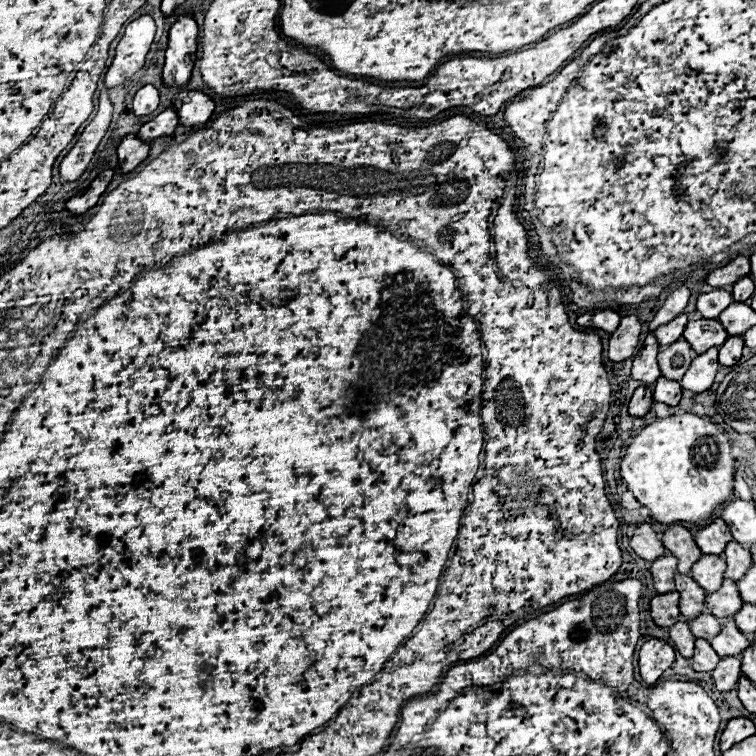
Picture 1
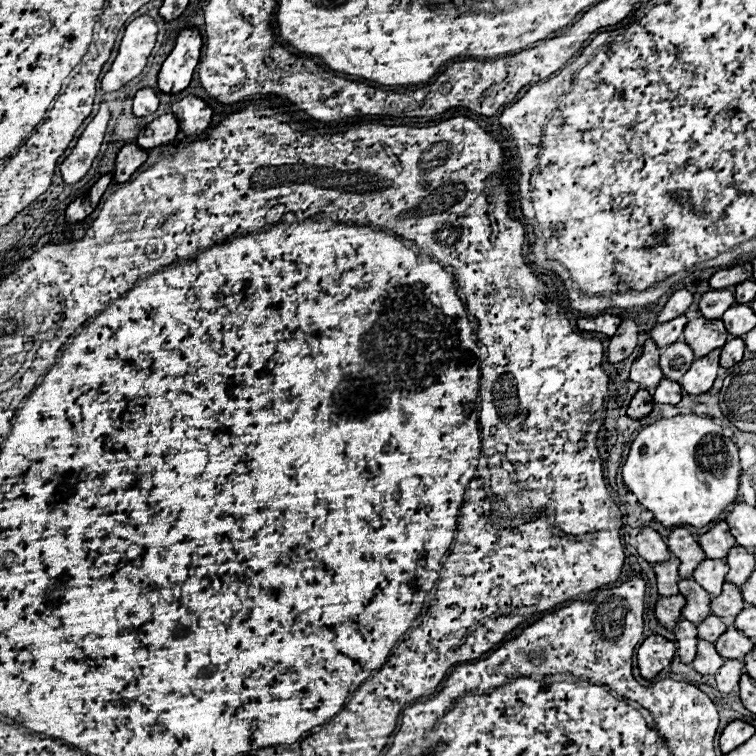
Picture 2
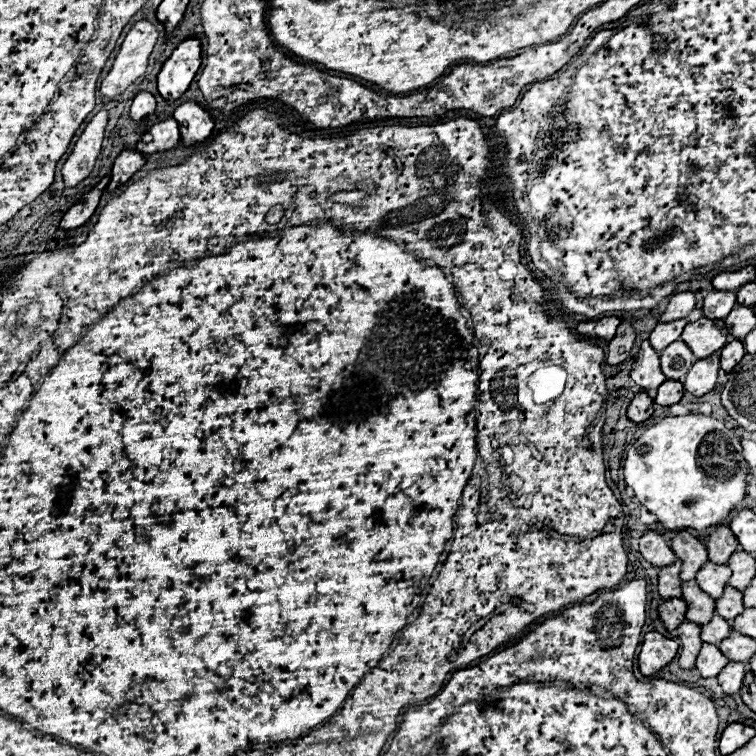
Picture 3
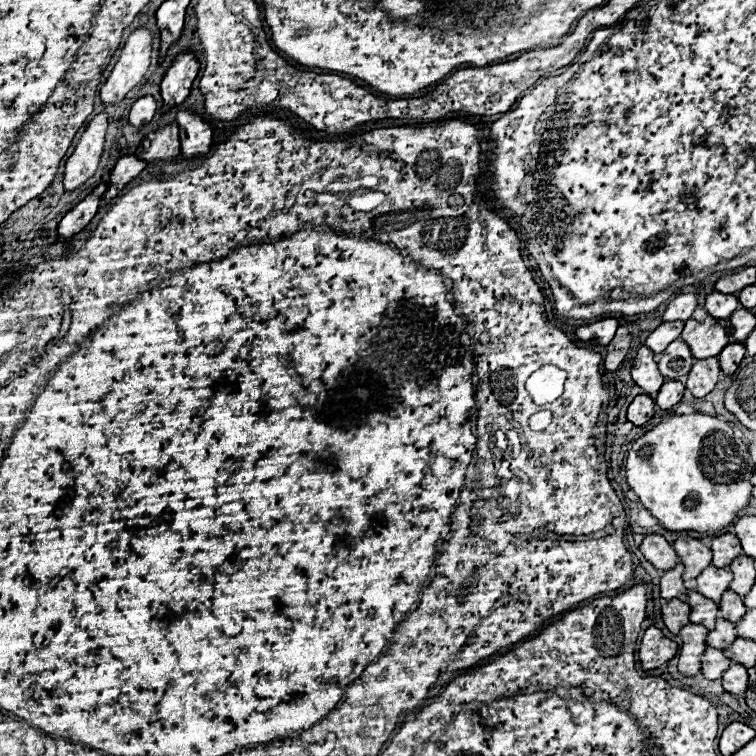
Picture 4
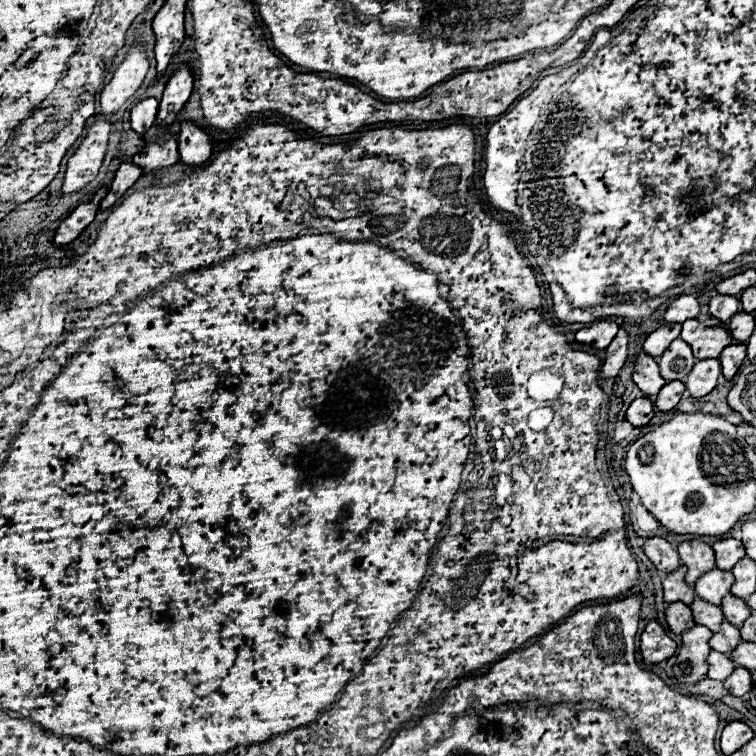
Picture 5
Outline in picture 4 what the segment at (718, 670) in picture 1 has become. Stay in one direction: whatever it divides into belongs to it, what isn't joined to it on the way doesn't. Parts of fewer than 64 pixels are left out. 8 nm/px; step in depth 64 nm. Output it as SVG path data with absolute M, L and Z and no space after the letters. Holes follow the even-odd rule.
M732 664L724 674L722 674L722 686L728 694L742 696L744 690L748 688L748 672L742 664Z

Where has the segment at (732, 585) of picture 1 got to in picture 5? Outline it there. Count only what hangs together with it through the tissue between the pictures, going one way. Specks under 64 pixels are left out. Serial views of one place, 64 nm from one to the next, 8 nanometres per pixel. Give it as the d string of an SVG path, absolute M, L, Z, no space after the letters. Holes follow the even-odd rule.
M726 594L726 598L722 600L720 604L722 612L724 612L724 618L728 622L732 622L734 626L740 626L740 622L744 622L744 618L748 618L748 614L752 612L744 600L736 598L734 594Z

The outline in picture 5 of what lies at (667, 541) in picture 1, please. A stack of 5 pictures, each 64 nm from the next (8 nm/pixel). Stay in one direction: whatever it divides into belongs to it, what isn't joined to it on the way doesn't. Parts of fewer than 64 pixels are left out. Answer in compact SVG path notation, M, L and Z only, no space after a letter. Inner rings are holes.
M700 540L680 542L678 544L678 554L680 554L682 564L688 568L686 582L696 582L696 578L700 578L708 570L712 570L714 562L716 562L714 560L714 550Z

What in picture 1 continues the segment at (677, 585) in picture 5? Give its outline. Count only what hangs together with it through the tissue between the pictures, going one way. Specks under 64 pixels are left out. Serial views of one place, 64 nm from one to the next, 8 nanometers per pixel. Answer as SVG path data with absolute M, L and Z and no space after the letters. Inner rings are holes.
M660 556L656 562L650 564L650 572L654 578L656 592L672 592L674 588L674 574L676 574L676 558L674 556Z

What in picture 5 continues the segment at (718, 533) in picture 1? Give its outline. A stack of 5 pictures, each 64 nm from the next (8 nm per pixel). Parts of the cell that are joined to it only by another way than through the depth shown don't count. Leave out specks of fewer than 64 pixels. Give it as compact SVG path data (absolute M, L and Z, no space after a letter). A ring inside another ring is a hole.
M730 536L714 542L712 548L716 552L716 568L720 568L720 570L732 570L732 566L740 558L746 556L742 542L736 540L736 538L730 538Z

